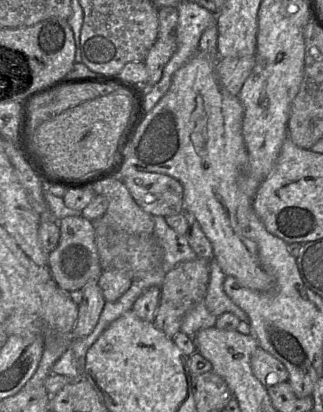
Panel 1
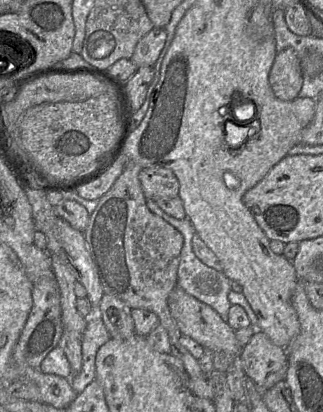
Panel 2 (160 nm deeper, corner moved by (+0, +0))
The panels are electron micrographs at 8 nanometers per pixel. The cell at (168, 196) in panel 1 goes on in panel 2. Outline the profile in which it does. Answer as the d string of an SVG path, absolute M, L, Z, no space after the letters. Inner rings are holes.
M160 166L142 168L139 180L146 199L174 198L179 196L179 181L174 172Z

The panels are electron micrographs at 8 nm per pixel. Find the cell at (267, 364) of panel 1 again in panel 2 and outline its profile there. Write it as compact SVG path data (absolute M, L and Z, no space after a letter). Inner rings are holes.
M256 329L250 341L242 348L240 361L246 375L256 385L263 385L269 374L287 367L287 354L266 333Z

